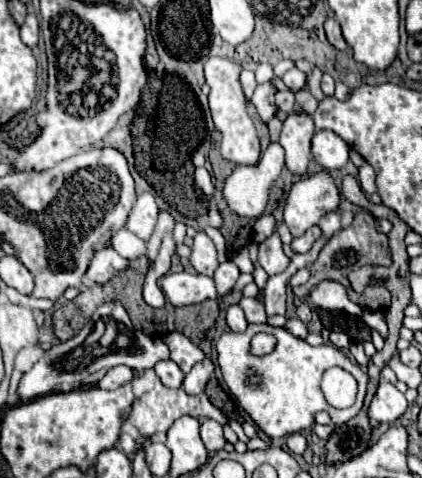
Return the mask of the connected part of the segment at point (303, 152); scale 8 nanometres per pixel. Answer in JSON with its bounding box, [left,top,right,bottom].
[280,113,314,175]

